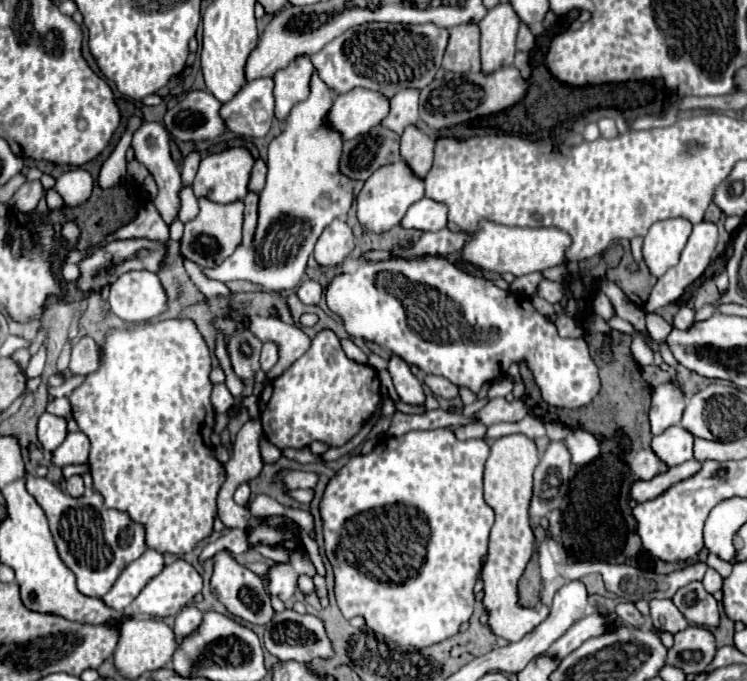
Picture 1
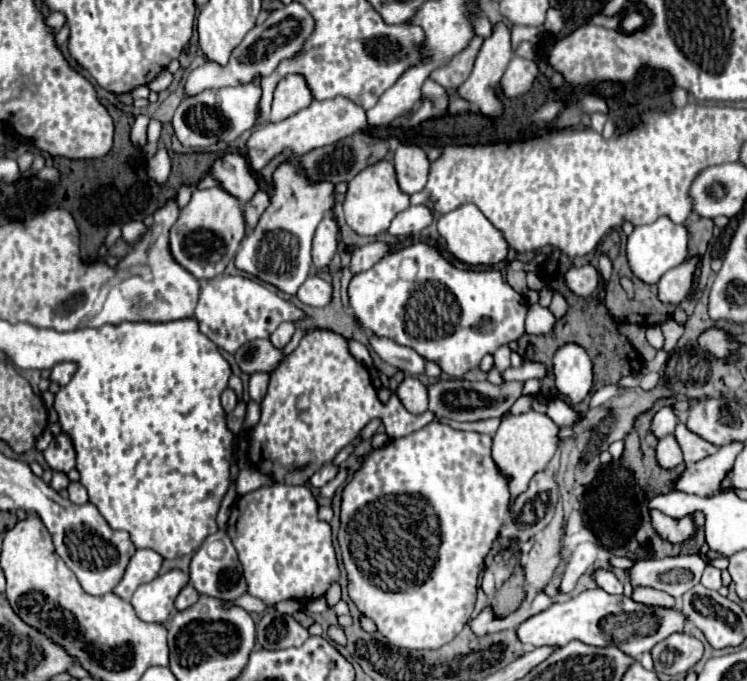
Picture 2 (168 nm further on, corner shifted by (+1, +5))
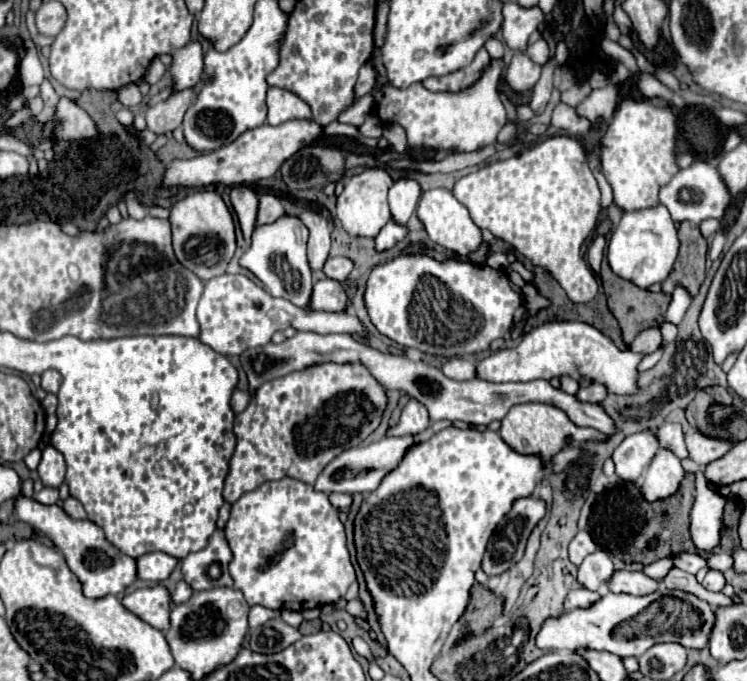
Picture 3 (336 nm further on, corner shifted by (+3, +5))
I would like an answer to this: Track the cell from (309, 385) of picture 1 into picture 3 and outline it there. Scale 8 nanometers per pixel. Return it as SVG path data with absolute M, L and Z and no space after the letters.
M325 363L309 367L307 371L295 371L283 379L263 383L251 397L249 407L235 417L237 447L229 463L229 475L223 487L223 499L235 503L243 493L257 489L265 481L293 477L313 485L323 467L343 453L345 449L361 445L381 423L387 407L387 395L383 385L363 365L335 365Z

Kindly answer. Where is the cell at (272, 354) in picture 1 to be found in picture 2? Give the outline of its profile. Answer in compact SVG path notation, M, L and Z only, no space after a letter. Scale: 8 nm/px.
M281 323L275 331L273 331L273 335L269 337L269 341L273 343L273 347L285 347L287 343L289 343L289 339L293 337L293 333L295 333L295 325L293 323Z

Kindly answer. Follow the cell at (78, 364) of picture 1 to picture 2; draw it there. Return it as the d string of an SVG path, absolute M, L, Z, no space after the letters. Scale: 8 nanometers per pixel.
M57 363L51 369L51 381L57 381L59 385L65 385L73 377L73 371L77 371L77 363Z

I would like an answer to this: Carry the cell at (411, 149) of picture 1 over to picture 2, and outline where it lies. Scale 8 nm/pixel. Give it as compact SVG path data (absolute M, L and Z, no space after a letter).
M399 141L397 149L395 149L393 163L395 163L399 187L405 193L411 195L411 193L417 193L425 187L431 163L429 163L429 157L423 147Z

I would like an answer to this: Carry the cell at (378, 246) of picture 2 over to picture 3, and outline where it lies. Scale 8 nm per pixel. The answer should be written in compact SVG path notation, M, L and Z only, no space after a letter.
M329 257L327 263L323 265L323 273L337 281L345 281L351 269L353 269L353 263L347 257Z

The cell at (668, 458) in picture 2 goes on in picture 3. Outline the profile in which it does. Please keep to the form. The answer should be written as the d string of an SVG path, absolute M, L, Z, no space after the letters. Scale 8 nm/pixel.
M659 449L651 465L643 473L643 477L637 481L637 487L643 499L647 499L649 503L655 503L659 499L667 499L675 495L675 491L679 489L679 483L683 481L683 475L685 471L679 459L671 451Z

